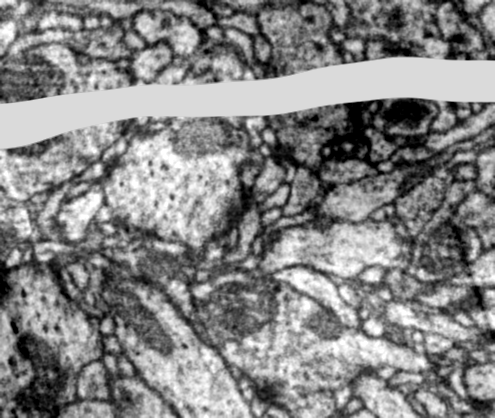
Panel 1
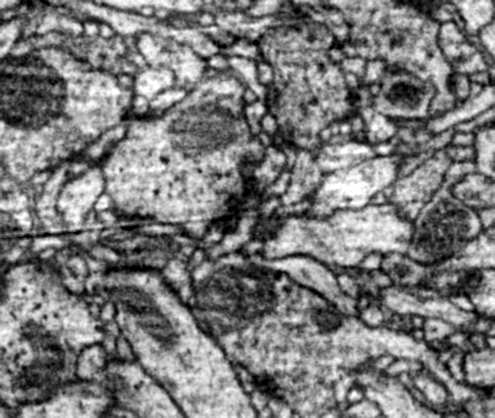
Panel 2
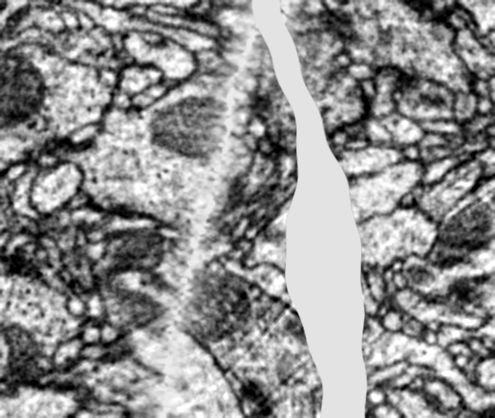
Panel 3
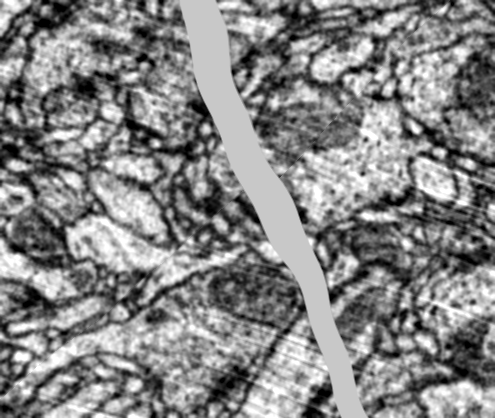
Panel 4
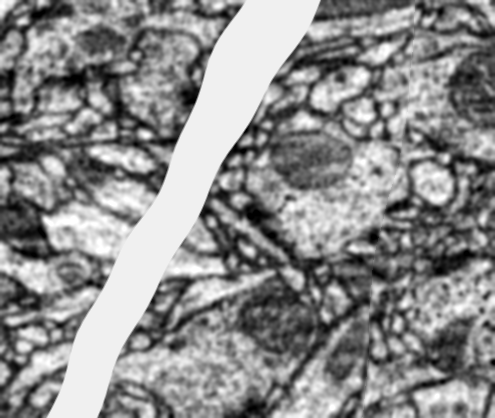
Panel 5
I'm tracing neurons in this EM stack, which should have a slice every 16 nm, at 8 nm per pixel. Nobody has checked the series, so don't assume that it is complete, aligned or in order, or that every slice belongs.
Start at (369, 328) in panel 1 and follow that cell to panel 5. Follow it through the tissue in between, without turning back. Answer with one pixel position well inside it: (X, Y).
(141, 340)

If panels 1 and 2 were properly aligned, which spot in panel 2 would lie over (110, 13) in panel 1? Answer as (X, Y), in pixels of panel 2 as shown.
(111, 25)

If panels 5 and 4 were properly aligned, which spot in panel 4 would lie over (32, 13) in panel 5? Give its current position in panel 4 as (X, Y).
(34, 21)

